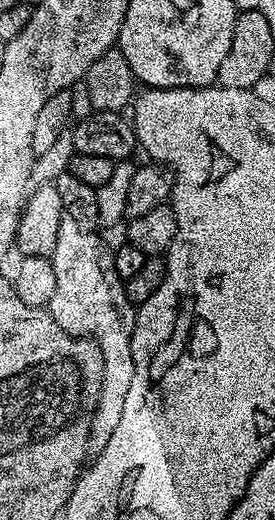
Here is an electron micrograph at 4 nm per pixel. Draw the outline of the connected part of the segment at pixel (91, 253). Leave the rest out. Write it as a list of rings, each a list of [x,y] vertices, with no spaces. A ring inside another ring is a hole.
[[[63,215],[57,230],[57,246],[49,257],[57,278],[57,290],[53,290],[49,305],[53,322],[71,336],[95,340],[103,355],[101,390],[87,443],[87,451],[91,454],[105,450],[105,442],[109,442],[113,430],[117,430],[117,422],[121,422],[121,414],[125,411],[129,382],[133,382],[131,339],[137,311],[127,297],[126,283],[117,274],[112,245],[107,245],[99,235],[98,231],[81,230],[73,218]]]

